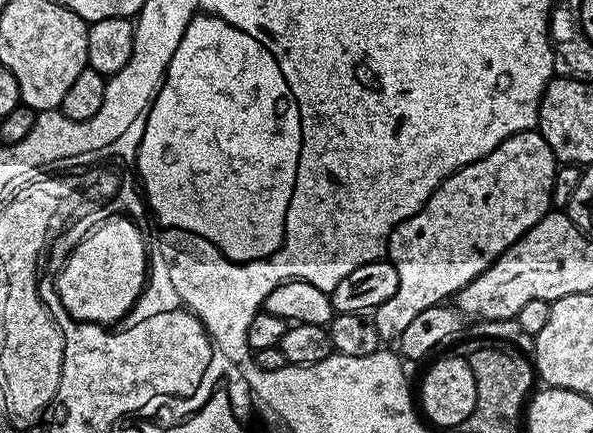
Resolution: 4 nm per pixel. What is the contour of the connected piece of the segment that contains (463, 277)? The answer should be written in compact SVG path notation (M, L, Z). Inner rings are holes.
M535 129L524 130L502 140L502 144L498 144L494 152L482 156L482 160L455 170L441 182L417 214L398 223L388 237L386 251L387 261L398 268L398 292L394 292L394 296L390 296L390 300L374 312L381 343L395 343L418 312L447 303L462 288L466 288L470 280L486 272L493 260L502 256L502 252L506 252L506 248L516 243L530 227L542 221L552 206L552 185L557 169L558 163L550 144L546 144L544 137Z

